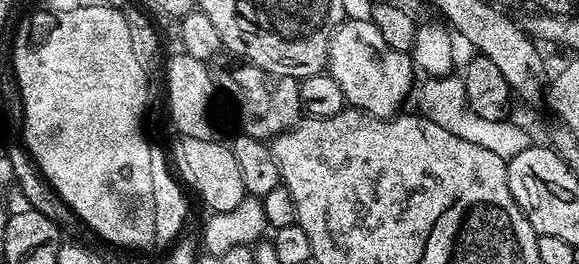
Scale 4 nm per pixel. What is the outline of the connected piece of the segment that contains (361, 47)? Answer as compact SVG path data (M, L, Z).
M367 17L351 18L341 22L332 34L326 73L334 76L334 80L338 80L344 93L345 103L349 107L364 110L376 118L395 118L401 113L402 107L400 105L407 100L408 93L411 90L413 93L414 90L414 82L412 86L412 74L414 75L412 59L405 51L390 48L390 44L386 44L386 40L379 34L378 28L374 28L374 24Z

